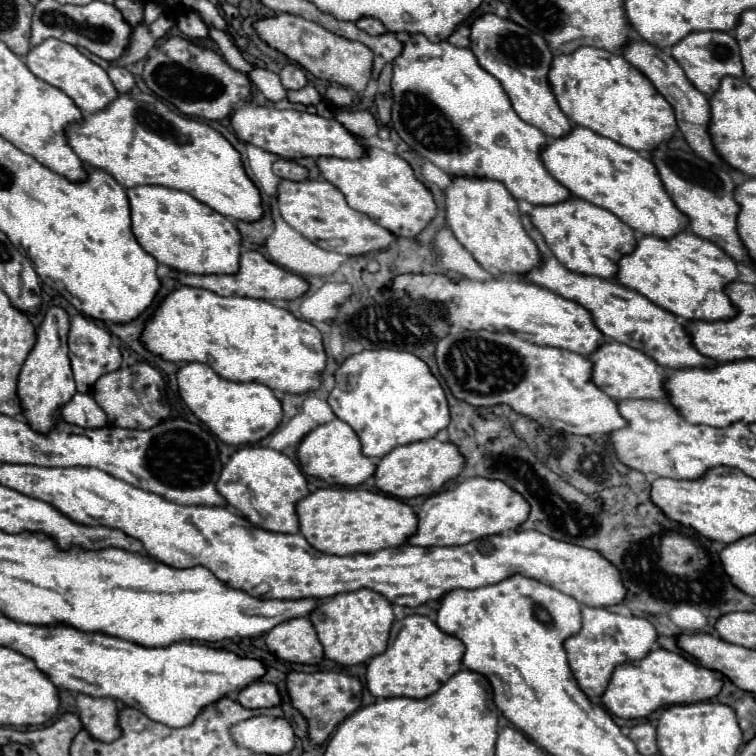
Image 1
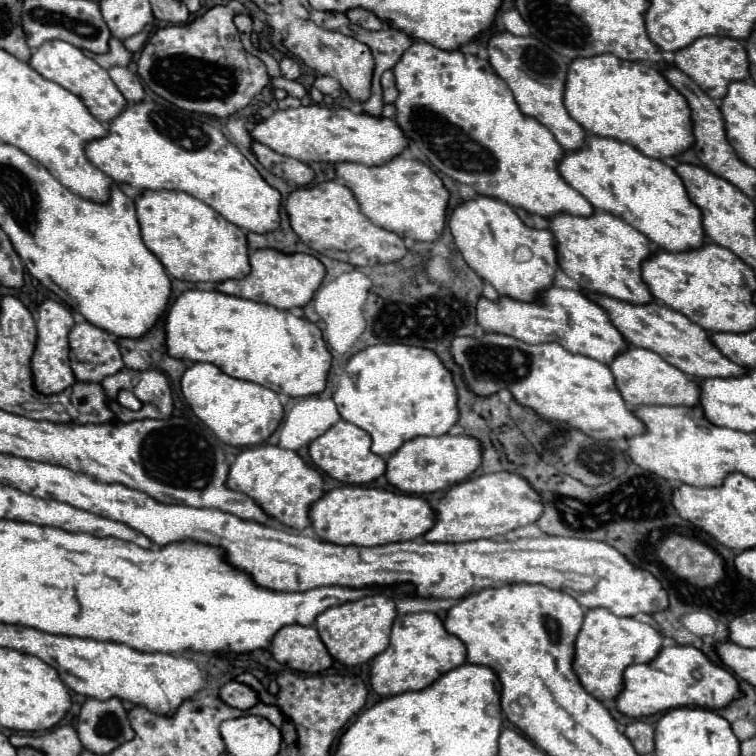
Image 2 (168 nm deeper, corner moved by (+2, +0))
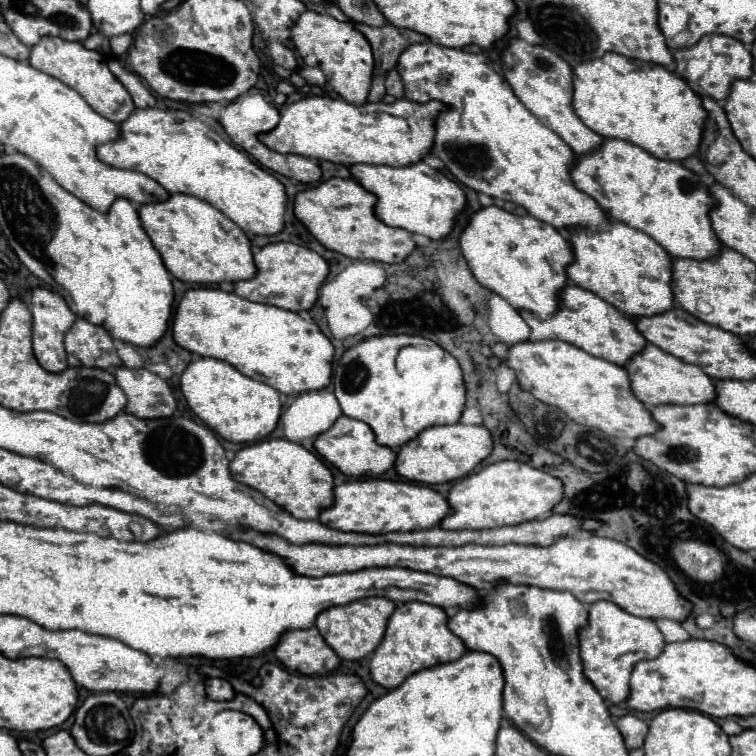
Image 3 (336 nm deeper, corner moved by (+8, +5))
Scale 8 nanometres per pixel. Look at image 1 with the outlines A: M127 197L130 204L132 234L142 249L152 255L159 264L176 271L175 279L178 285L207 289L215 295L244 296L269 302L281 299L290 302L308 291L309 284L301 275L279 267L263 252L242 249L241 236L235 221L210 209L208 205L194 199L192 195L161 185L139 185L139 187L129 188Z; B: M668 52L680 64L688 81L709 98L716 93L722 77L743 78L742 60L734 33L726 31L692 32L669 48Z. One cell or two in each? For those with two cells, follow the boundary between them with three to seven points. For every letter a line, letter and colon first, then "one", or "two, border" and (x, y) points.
A: two, border (242, 249), (236, 272), (204, 274), (176, 271)
B: one

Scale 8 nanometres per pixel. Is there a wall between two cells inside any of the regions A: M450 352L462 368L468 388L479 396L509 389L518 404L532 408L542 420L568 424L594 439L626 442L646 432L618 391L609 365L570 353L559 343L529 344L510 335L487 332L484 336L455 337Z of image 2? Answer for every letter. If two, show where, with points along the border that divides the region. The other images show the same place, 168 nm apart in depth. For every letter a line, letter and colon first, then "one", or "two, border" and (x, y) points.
A: one

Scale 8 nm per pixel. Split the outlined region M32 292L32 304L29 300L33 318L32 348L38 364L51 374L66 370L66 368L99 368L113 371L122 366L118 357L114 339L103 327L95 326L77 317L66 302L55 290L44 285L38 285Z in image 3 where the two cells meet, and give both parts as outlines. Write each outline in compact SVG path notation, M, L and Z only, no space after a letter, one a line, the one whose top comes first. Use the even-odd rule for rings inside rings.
M38 285L32 292L32 304L29 300L30 311L33 318L32 348L34 357L38 364L51 374L56 374L66 370L68 367L67 355L64 345L64 336L68 329L77 319L77 316L70 310L65 299L55 290L44 285Z
M77 317L64 336L68 367L99 368L112 372L122 366L113 341L103 327Z

